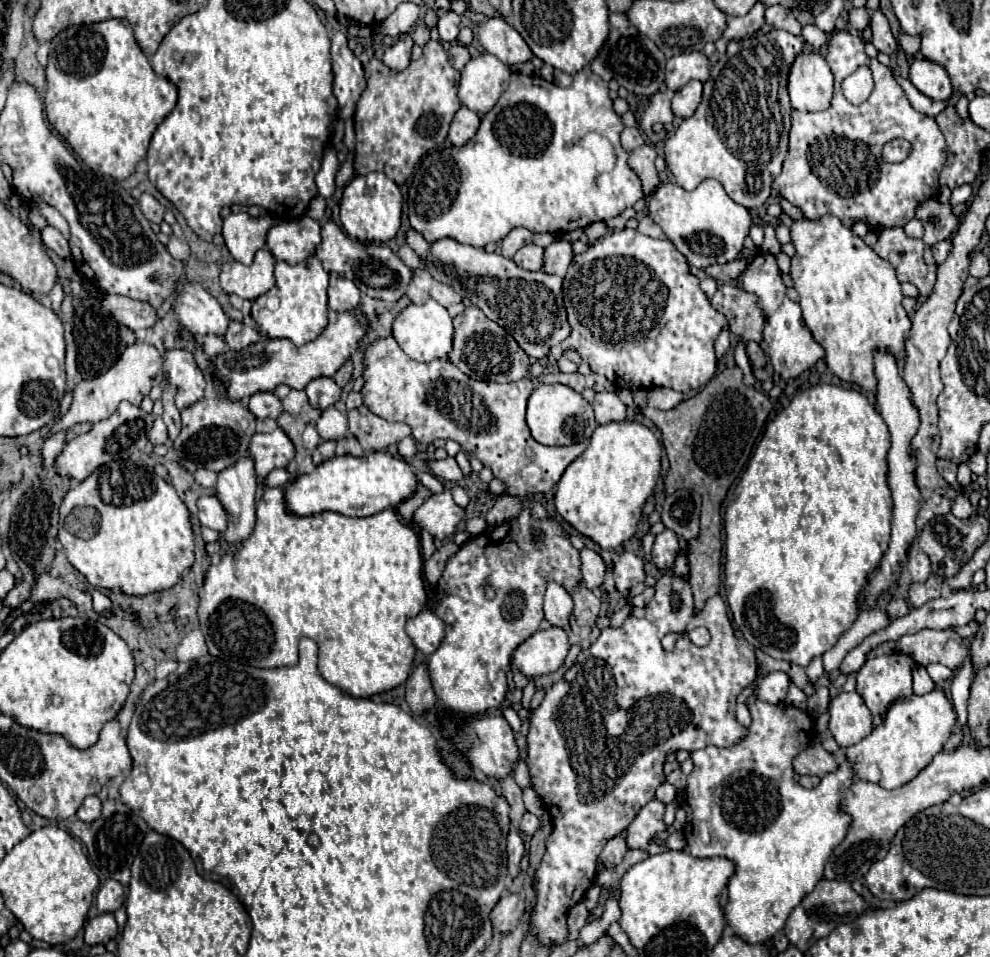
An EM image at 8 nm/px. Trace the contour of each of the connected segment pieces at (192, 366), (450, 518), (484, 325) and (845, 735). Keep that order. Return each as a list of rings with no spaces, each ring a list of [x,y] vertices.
[[[185,348],[165,350],[163,370],[169,384],[175,388],[175,406],[179,410],[203,398],[205,376],[201,368],[195,364],[195,356],[191,350],[185,350]]]
[[[445,488],[441,494],[431,494],[417,510],[413,520],[431,532],[435,540],[445,540],[455,534],[457,526],[465,518],[465,508],[457,506],[451,490]]]
[[[467,306],[463,314],[453,318],[455,336],[453,350],[449,352],[449,362],[455,364],[463,374],[469,374],[473,380],[489,382],[517,382],[529,374],[531,360],[519,348],[511,334],[507,334],[499,324],[491,322],[479,308]]]
[[[857,692],[839,694],[829,708],[829,730],[841,748],[849,748],[873,732],[873,716]]]

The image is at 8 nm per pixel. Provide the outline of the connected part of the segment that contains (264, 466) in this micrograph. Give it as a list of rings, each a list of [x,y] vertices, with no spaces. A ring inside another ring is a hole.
[[[281,428],[269,434],[255,434],[251,440],[251,458],[257,478],[265,478],[275,468],[285,468],[293,456],[295,448]]]

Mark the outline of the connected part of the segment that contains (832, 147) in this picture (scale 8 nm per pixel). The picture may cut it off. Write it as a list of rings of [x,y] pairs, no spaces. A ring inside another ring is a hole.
[[[833,32],[825,56],[835,76],[831,108],[807,114],[795,114],[793,110],[789,152],[781,174],[775,178],[775,188],[781,198],[795,204],[807,220],[835,216],[843,220],[845,228],[865,220],[871,230],[885,230],[905,226],[915,218],[915,208],[923,200],[937,196],[937,178],[945,164],[945,138],[933,118],[911,108],[891,68],[883,66],[879,60],[871,60],[863,46],[859,36]],[[861,64],[871,66],[875,88],[869,100],[855,106],[845,100],[841,82]],[[893,138],[903,138],[913,144],[911,154],[901,164],[889,164],[881,156],[883,146]]]

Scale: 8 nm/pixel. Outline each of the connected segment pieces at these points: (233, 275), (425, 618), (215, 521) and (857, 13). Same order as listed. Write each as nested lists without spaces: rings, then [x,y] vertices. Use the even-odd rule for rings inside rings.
[[[261,248],[249,266],[229,260],[221,266],[221,288],[225,294],[237,294],[253,302],[275,286],[273,266],[275,258],[267,248]]]
[[[423,610],[415,618],[407,620],[407,634],[417,650],[431,656],[445,636],[445,624],[431,610]]]
[[[203,496],[197,502],[199,508],[199,522],[201,526],[209,526],[217,532],[223,532],[227,528],[227,514],[223,504],[219,504],[217,496]]]
[[[853,8],[853,10],[849,12],[849,24],[851,24],[855,30],[859,30],[859,32],[863,32],[863,30],[869,26],[869,20],[871,20],[871,16],[869,16],[867,8]]]

